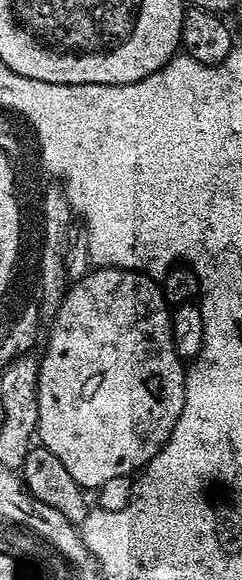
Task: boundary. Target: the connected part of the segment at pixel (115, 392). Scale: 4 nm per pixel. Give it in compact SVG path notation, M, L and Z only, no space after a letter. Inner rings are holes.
M99 266L91 270L87 275L74 281L64 294L60 308L56 312L54 320L50 321L51 333L47 336L47 349L39 360L39 427L37 440L42 447L48 448L57 458L61 458L61 466L69 470L73 482L77 482L84 490L97 490L105 482L112 478L131 476L138 473L153 459L165 446L173 426L177 426L177 418L181 418L181 410L185 406L185 375L184 361L179 359L173 334L171 333L172 309L163 296L163 289L150 276L144 276L142 272L131 272L126 266L119 268L107 268Z

